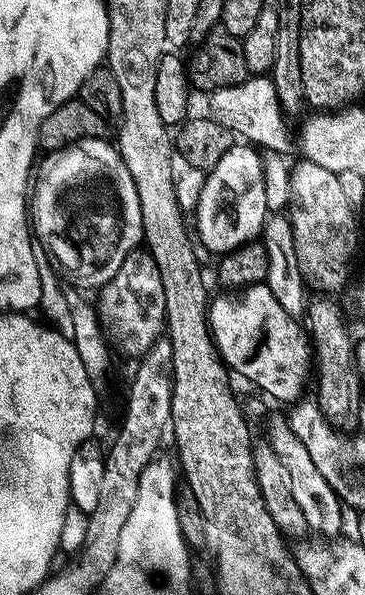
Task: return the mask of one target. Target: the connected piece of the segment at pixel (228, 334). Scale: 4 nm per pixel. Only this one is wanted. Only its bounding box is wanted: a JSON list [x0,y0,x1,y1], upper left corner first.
[208,284,310,404]

